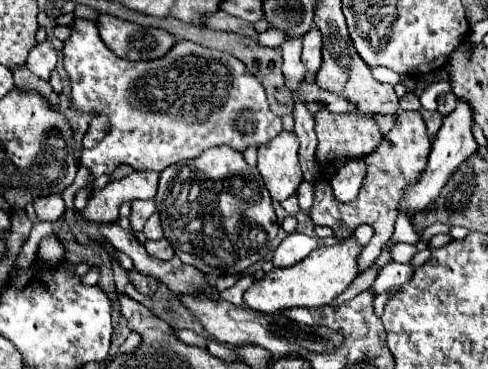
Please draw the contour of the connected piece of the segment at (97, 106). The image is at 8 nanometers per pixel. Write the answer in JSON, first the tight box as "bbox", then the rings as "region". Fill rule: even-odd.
{"bbox":[62,18,282,178],"region":[[[74,18],[70,26],[72,32],[68,40],[64,40],[62,48],[64,68],[70,76],[70,104],[78,112],[104,114],[110,120],[110,130],[98,146],[82,150],[80,156],[80,164],[88,168],[92,178],[112,174],[120,164],[128,164],[134,170],[162,172],[166,166],[198,158],[212,146],[230,146],[236,152],[244,152],[248,146],[258,148],[282,132],[282,118],[272,114],[268,108],[264,88],[232,54],[210,50],[188,40],[178,40],[162,58],[128,62],[108,50],[98,34],[96,22]]]}

